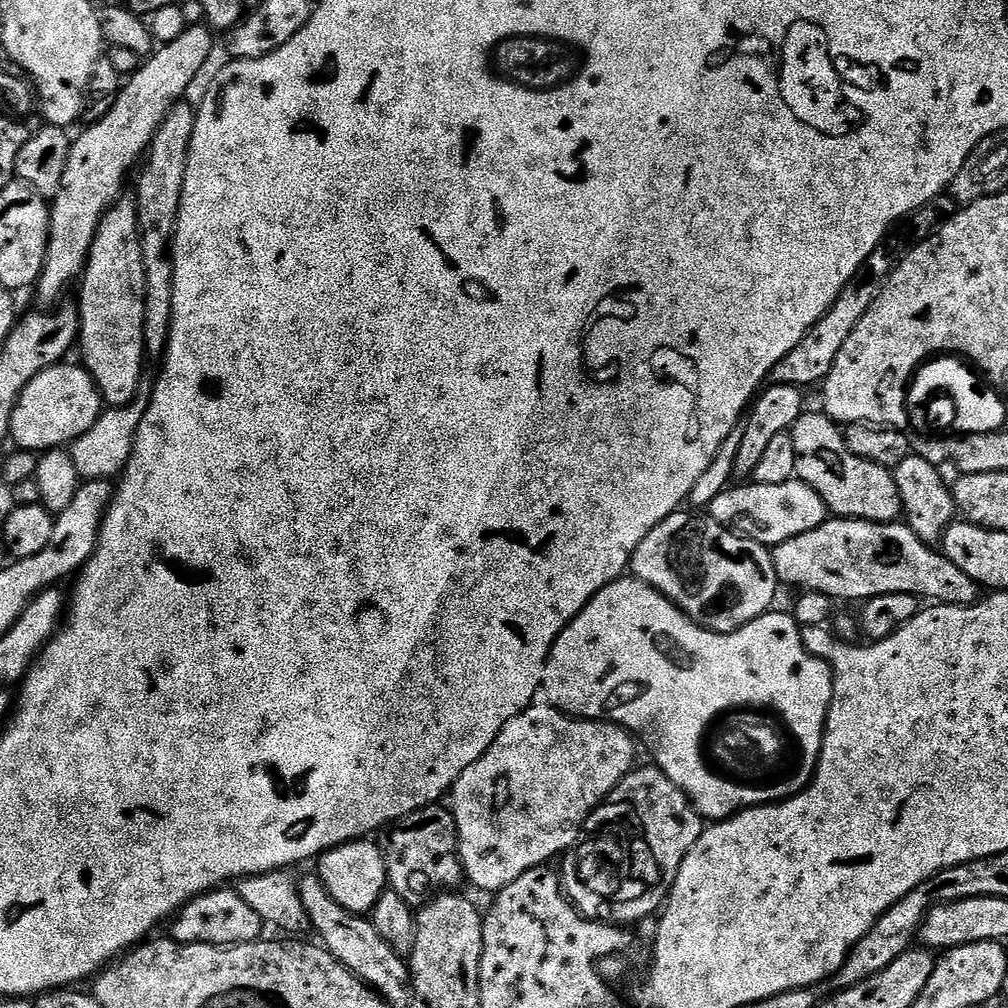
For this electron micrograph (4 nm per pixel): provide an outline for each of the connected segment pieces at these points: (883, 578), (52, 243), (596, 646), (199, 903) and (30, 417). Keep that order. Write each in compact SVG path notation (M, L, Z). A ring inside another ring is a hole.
M828 518L814 530L798 534L786 542L775 545L771 553L776 578L781 585L793 584L796 590L821 592L831 596L836 602L840 600L863 602L869 600L871 596L882 594L910 594L924 602L970 606L982 596L980 585L974 582L974 578L970 578L970 574L954 566L954 562L950 562L950 558L946 558L943 551L937 550L931 544L923 544L918 534L914 534L914 530L910 530L904 522L879 524L869 520Z
M194 24L178 34L174 42L159 45L141 63L139 70L127 77L107 114L98 122L88 124L85 132L73 139L70 158L66 158L66 174L62 174L62 186L50 201L48 253L34 288L42 303L55 305L55 300L72 283L73 287L81 279L94 234L106 210L120 199L125 191L124 179L128 171L141 163L166 114L170 114L172 107L187 97L184 95L188 87L199 78L204 63L212 56L212 36L213 29L204 24Z
M621 578L610 582L594 598L590 598L583 610L562 630L562 634L554 642L554 646L548 655L548 661L544 667L544 682L542 685L542 696L547 703L559 712L567 712L569 716L583 718L586 720L599 720L608 708L612 700L612 692L624 688L627 684L637 684L644 688L644 693L637 700L628 700L621 708L616 708L610 716L611 723L628 729L633 737L641 745L648 747L648 752L653 756L655 767L660 768L666 774L666 778L674 782L688 796L689 802L699 812L700 816L708 822L719 822L729 819L737 812L746 808L759 808L762 804L783 802L790 796L795 796L807 786L816 771L816 762L820 758L820 751L824 745L824 722L828 718L828 711L832 705L832 677L834 675L831 664L826 660L809 652L802 642L801 627L796 619L787 611L776 612L769 610L763 612L758 618L754 618L749 624L743 624L733 632L713 632L704 628L689 616L673 600L668 600L658 590L654 590L649 584L643 584L635 578ZM744 708L765 708L773 712L784 724L760 724L756 732L762 739L768 740L768 752L748 752L752 748L752 727L756 720Z
M235 887L213 888L189 900L171 917L171 939L180 944L209 944L219 948L233 948L236 944L254 944L265 935L266 925L258 913L243 898L238 898Z
M61 362L53 368L42 370L22 390L12 415L11 439L15 447L37 454L53 448L64 448L77 440L99 418L102 411L102 397L92 381L87 368L79 363Z

